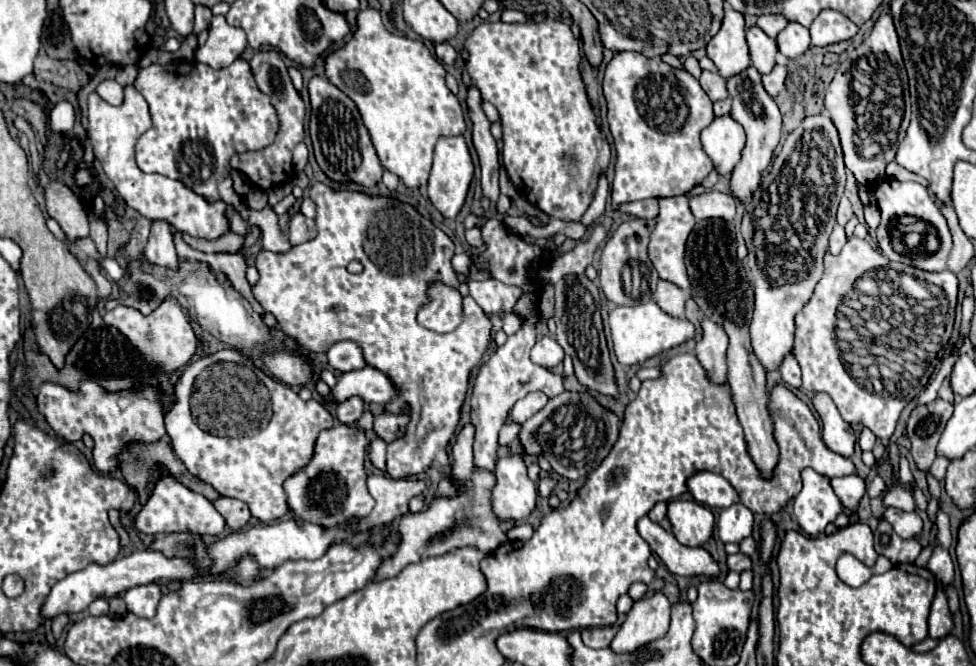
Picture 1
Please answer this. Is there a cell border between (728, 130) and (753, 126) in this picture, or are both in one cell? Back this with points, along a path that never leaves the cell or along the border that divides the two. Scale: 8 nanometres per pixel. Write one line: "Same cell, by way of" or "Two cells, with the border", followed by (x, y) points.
Two cells, with the border (730, 114), (738, 124), (741, 124), (746, 137), (740, 161), (736, 164), (731, 174)

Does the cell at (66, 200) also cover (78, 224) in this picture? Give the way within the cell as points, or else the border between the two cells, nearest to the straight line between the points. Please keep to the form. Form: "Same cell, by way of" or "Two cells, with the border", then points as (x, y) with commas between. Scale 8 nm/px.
Same cell, by way of (74, 211)

